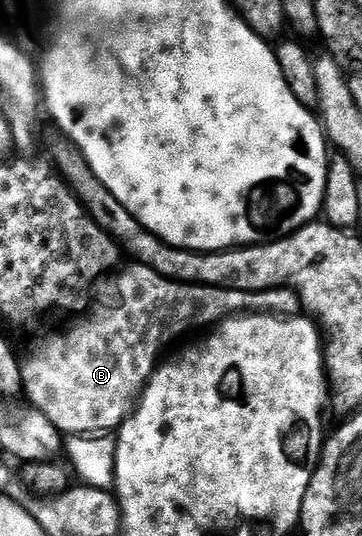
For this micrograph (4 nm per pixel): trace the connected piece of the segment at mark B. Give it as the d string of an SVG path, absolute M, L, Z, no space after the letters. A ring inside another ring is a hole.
M131 264L124 271L121 272L117 278L115 276L108 276L99 283L98 289L100 291L96 294L96 303L92 306L92 315L89 318L84 318L77 324L73 330L68 330L65 334L60 334L57 338L48 338L40 347L37 348L29 362L25 361L22 366L22 390L26 395L27 401L33 406L36 406L38 412L42 412L50 424L59 431L61 435L71 436L74 434L87 434L89 436L95 435L97 432L112 432L119 427L120 423L132 413L137 401L138 395L144 386L147 385L152 371L158 364L158 359L161 357L160 349L167 344L171 338L176 338L179 334L184 334L187 330L192 330L195 326L200 326L203 322L207 324L214 324L218 322L223 316L229 315L231 312L271 312L286 316L289 314L296 314L301 311L300 298L296 291L287 288L273 288L270 290L222 290L219 286L202 286L199 284L189 284L186 282L175 282L171 278L154 272L154 268L149 266L142 266L139 264Z

